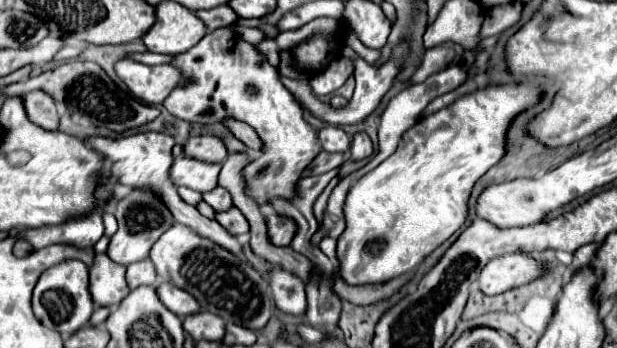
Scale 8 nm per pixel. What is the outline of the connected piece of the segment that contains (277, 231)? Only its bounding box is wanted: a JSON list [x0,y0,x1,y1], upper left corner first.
[268,213,298,247]

